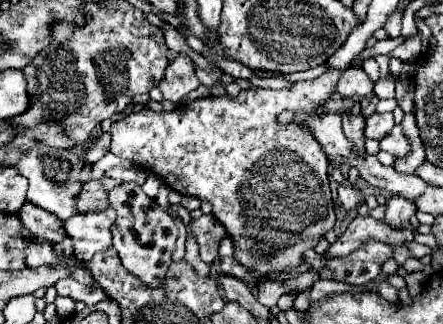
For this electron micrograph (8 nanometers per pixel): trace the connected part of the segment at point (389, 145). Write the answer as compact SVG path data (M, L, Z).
M394 126L394 128L390 130L390 134L386 134L384 138L380 138L378 142L380 142L380 150L390 152L390 154L394 154L394 156L404 156L404 154L410 152L410 146L406 144L400 126Z

